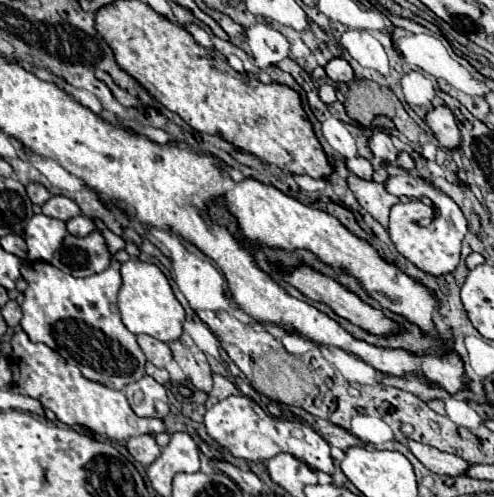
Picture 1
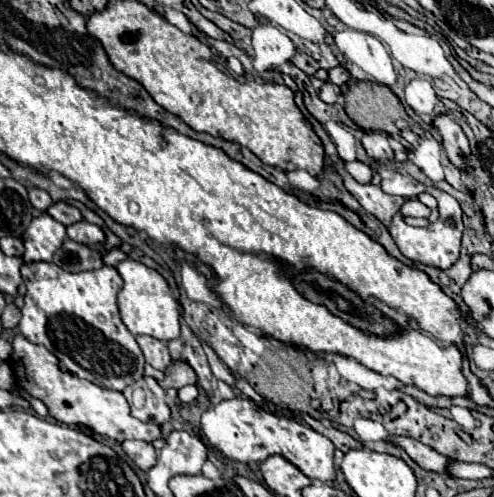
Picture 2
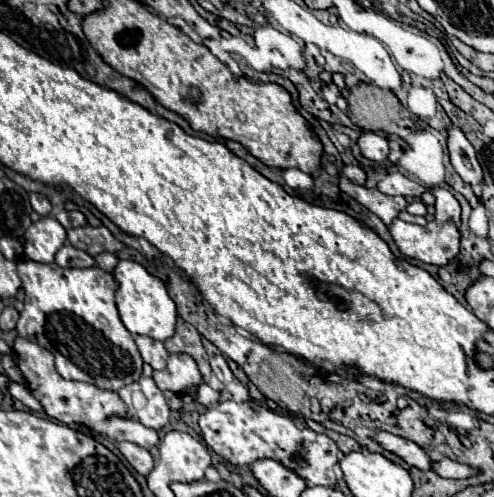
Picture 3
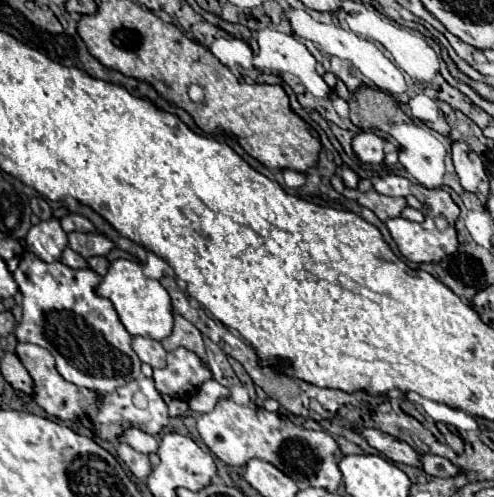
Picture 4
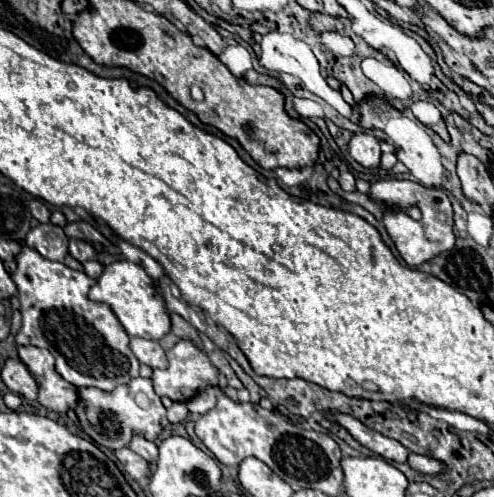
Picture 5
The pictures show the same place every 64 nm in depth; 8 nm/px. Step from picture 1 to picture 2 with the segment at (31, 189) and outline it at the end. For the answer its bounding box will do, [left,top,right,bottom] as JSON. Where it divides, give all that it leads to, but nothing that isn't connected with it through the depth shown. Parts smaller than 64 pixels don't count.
[28,188,52,212]

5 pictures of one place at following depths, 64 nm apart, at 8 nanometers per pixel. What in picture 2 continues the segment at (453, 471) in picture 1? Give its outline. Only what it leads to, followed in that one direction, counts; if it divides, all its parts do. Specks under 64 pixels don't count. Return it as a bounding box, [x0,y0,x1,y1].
[390,436,450,472]

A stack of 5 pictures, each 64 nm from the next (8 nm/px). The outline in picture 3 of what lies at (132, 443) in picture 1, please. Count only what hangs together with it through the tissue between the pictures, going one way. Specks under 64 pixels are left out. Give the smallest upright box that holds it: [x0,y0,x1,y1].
[118,442,154,476]

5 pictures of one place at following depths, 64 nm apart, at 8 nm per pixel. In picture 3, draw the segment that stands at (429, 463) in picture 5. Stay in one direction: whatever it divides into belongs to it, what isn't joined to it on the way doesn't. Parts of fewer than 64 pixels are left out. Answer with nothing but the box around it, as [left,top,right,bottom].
[432,458,476,478]

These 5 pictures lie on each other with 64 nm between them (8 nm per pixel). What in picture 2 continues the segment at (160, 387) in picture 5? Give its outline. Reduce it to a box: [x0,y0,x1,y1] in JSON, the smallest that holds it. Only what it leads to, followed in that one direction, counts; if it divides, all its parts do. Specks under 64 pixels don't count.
[158,360,196,390]

